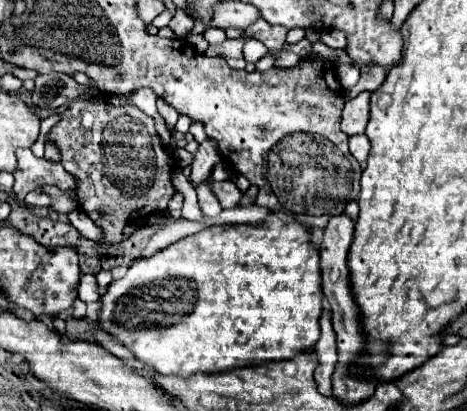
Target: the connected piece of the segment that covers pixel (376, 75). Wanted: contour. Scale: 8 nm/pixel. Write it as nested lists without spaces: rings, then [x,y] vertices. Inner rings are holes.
[[[372,65],[372,67],[364,67],[364,69],[360,69],[360,81],[352,87],[352,89],[348,89],[346,91],[346,97],[348,99],[352,99],[352,97],[356,97],[358,93],[362,93],[362,91],[376,91],[380,85],[382,85],[382,81],[384,81],[384,77],[386,77],[386,69],[384,67],[380,67],[380,65]]]

